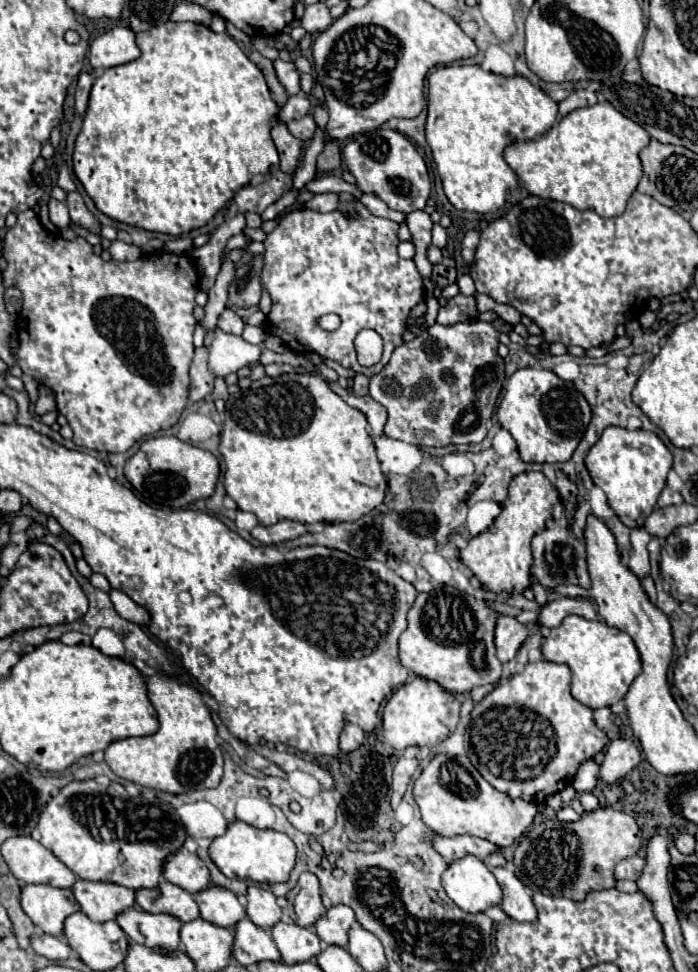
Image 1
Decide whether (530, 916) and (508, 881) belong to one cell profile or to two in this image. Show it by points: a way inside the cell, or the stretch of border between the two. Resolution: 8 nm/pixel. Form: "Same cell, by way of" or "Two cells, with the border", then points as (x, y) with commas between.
Same cell, by way of (527, 911)

